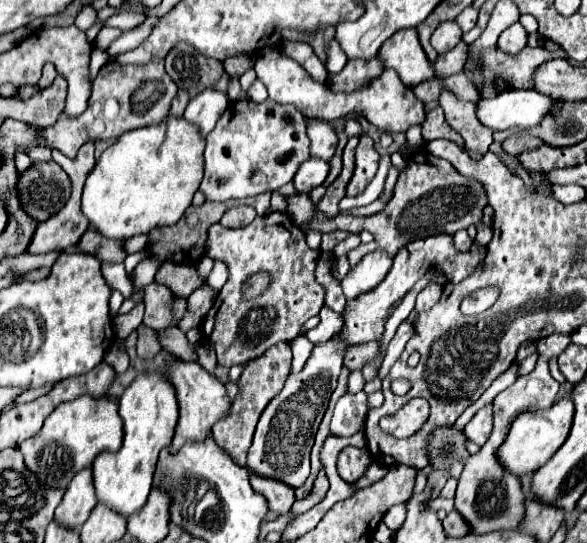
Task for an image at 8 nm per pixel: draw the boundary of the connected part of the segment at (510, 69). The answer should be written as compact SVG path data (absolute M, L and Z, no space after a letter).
M525 46L519 54L511 56L505 52L499 52L499 48L489 48L479 54L481 62L481 78L483 98L493 98L499 94L495 82L501 78L505 80L507 88L533 88L533 74L535 70L555 58L567 60L567 54L563 48L549 52L545 48L529 48Z

